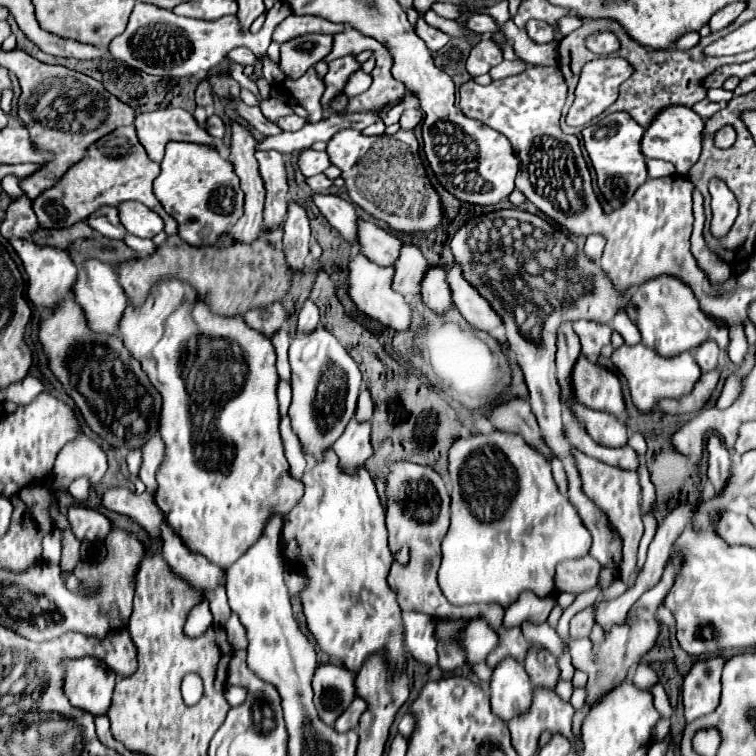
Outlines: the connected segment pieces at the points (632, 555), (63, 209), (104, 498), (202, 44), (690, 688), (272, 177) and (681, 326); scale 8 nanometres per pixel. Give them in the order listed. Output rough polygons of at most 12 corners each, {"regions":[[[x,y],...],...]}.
{"regions":[[[577,454],[589,498],[623,538],[621,580],[643,536],[639,474]],[[135,128],[93,144],[35,202],[41,228],[69,228],[101,206],[137,200],[153,194],[159,164]],[[111,488],[107,510],[123,514],[160,539],[163,512],[149,492]],[[137,2],[113,58],[179,78],[209,72],[237,46],[270,85],[279,63],[237,16],[175,16]],[[725,658],[693,664],[681,686],[685,722],[717,708]],[[256,151],[267,198],[263,230],[287,212],[287,174],[281,153]],[[673,276],[631,290],[629,320],[663,356],[713,336],[721,371],[715,393],[737,369],[729,330],[717,328]]]}

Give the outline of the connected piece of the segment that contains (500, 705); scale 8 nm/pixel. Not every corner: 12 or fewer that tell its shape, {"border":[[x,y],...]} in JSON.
{"border":[[515,660],[491,680],[491,708],[509,722],[529,712],[533,684]]}

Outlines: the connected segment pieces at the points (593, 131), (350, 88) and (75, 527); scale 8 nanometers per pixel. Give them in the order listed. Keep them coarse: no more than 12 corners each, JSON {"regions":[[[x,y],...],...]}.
{"regions":[[[627,112],[583,130],[599,190],[621,208],[647,178]],[[361,70],[349,78],[345,94],[357,96],[371,86],[371,76]],[[71,506],[67,520],[77,540],[105,538],[111,522],[83,506]]]}

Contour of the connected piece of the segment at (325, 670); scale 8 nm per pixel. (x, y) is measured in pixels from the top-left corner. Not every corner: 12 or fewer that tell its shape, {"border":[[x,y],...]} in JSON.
{"border":[[321,664],[313,676],[319,718],[333,726],[355,700],[355,672]]}

